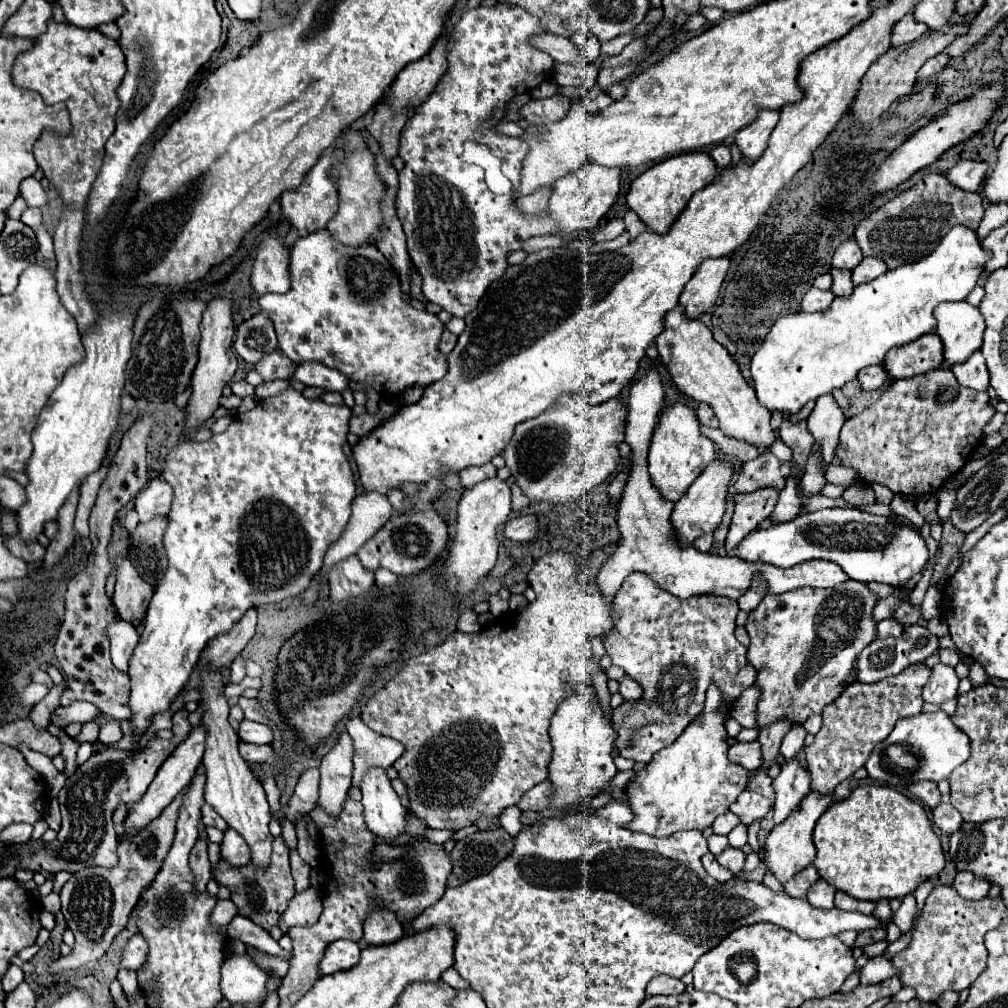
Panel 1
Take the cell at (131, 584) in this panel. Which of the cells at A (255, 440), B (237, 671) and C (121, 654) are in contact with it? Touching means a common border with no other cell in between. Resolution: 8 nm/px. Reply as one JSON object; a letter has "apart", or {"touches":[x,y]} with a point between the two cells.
{"A":{"touches":[149,602]},"B":"apart","C":{"touches":[123,619]}}

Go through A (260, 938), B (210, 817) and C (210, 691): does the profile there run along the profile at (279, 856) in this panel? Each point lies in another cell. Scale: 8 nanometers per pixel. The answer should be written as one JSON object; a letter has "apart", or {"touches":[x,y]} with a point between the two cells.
{"A":{"touches":[253,921]},"B":"apart","C":{"touches":[270,857]}}

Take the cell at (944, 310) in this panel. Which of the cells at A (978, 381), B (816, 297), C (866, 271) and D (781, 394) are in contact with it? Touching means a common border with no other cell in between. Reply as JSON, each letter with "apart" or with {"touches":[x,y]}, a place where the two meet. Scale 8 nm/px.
{"A":{"touches":[965,360]},"B":"apart","C":"apart","D":{"touches":[936,307]}}

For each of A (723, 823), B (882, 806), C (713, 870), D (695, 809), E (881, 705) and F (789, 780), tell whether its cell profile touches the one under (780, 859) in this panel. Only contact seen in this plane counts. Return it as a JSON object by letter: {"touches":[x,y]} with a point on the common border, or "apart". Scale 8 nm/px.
{"A":"apart","B":{"touches":[813,831]},"C":"apart","D":"apart","E":{"touches":[821,795]},"F":{"touches":[796,810]}}

